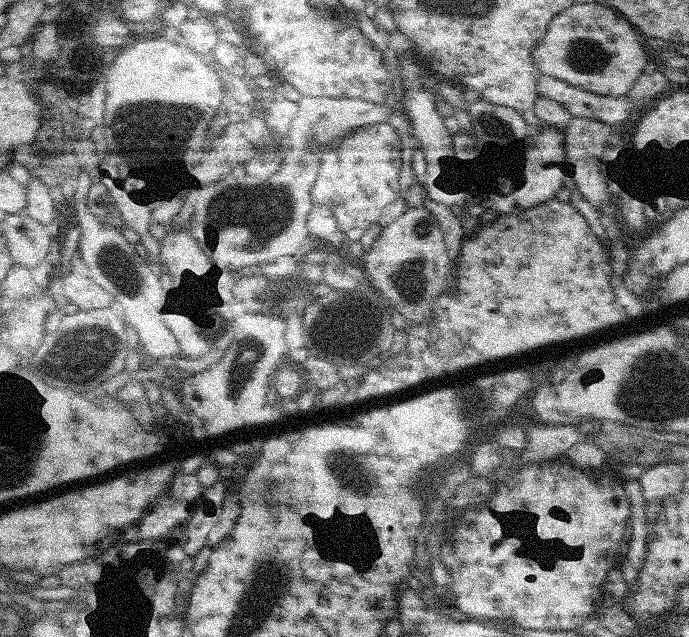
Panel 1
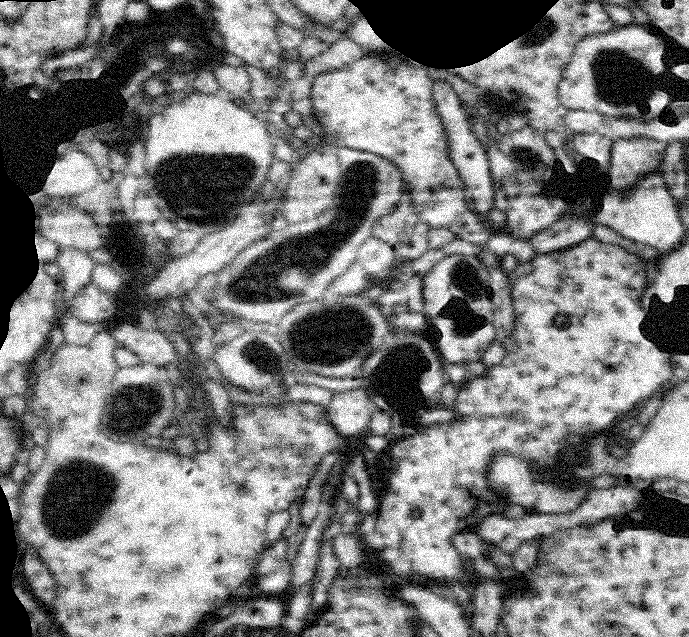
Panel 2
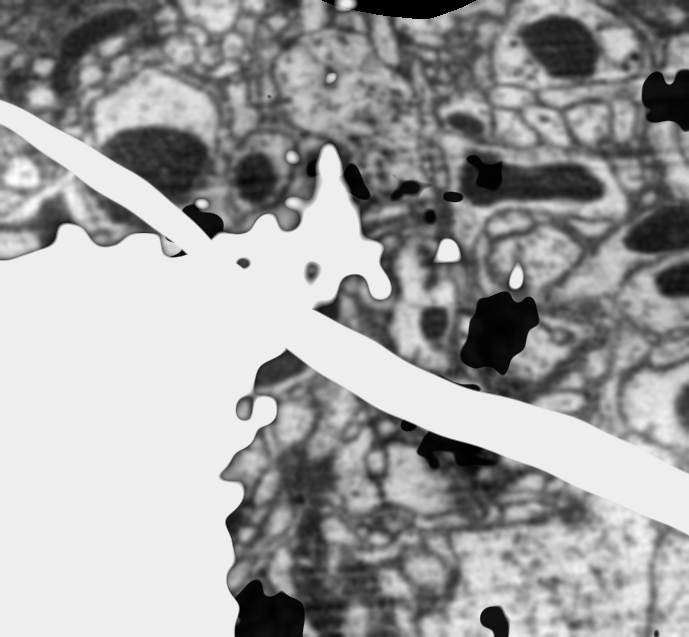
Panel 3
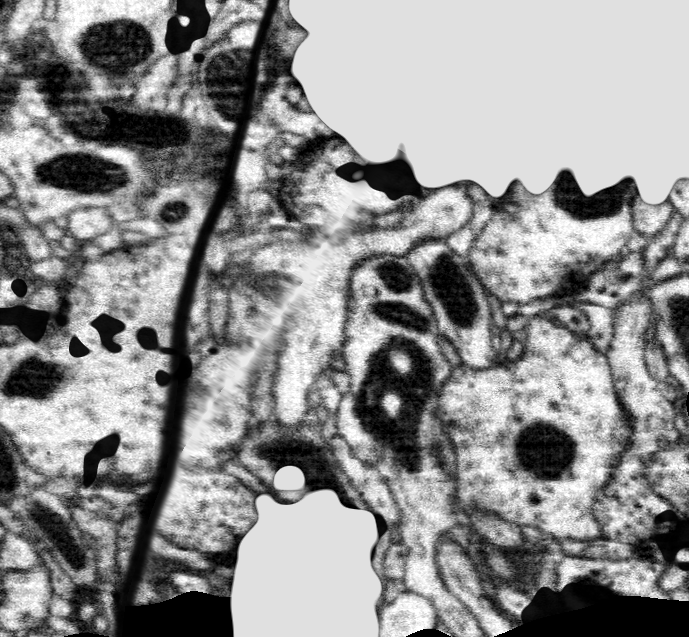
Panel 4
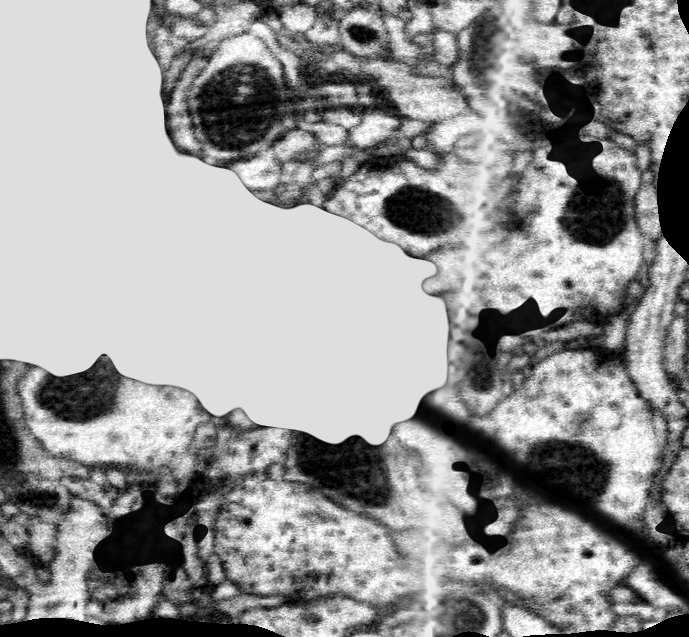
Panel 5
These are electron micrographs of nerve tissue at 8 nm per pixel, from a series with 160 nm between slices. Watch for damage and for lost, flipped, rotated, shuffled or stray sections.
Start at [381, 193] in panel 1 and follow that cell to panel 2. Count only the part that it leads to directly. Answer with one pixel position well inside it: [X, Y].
[408, 236]

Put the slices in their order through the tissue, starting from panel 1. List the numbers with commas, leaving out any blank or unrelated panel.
1, 2, 3, 4, 5

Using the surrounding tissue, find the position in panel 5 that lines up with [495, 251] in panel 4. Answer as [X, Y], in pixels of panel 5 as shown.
[513, 275]

